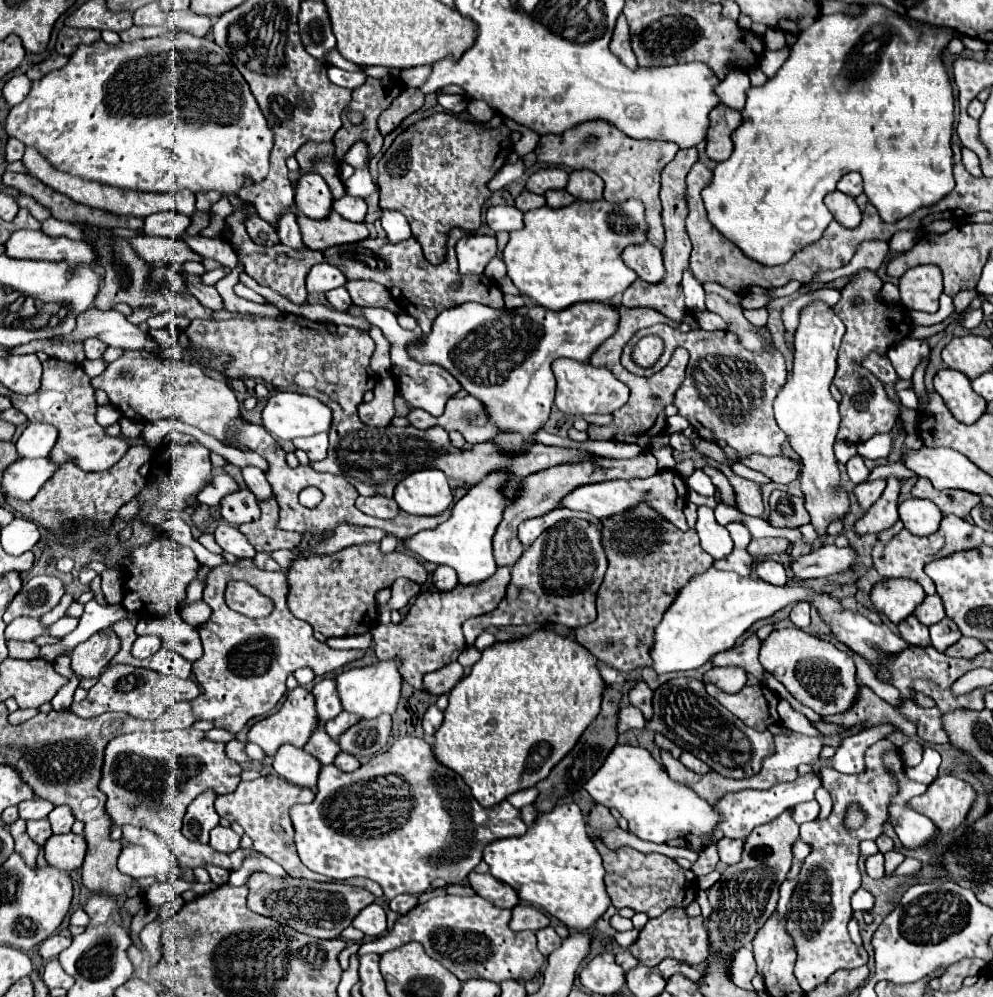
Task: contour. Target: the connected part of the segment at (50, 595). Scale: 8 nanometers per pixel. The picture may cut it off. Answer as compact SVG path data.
M38 575L32 577L14 597L14 601L8 605L4 613L4 621L10 623L12 619L20 615L30 617L42 617L46 611L50 611L66 593L64 583L58 577L50 575Z

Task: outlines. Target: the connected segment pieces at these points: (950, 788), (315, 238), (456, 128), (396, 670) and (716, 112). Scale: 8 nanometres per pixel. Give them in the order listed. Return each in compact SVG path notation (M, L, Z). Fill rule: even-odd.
M938 777L928 785L926 793L914 797L910 805L930 817L942 831L954 831L968 815L974 801L974 789L956 777Z
M332 211L328 219L310 219L306 215L298 215L298 225L306 247L312 251L324 251L334 245L358 243L370 235L364 223L350 223L348 219L342 219L336 211Z
M436 113L398 135L378 161L380 209L400 211L410 221L412 235L432 265L444 261L448 233L454 227L468 231L480 227L480 209L490 199L486 185L512 151L508 135L506 125L484 127L450 113Z
M388 659L388 661L378 661L378 663L366 665L366 667L346 669L340 675L336 675L342 707L350 713L360 715L360 719L372 719L374 715L380 715L380 713L392 715L396 711L396 705L400 699L400 689L402 689L400 665L402 665L400 659Z
M718 105L710 113L710 129L708 129L708 147L706 155L720 163L732 155L732 133L742 125L742 115L738 111L728 109L726 105Z

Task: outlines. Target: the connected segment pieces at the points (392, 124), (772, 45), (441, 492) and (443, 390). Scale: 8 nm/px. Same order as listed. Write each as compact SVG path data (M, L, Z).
M406 87L402 91L402 95L386 109L382 111L382 115L378 117L378 129L380 133L386 137L388 133L392 133L408 115L412 115L414 111L418 111L424 105L424 95L420 89L412 89Z
M768 29L764 33L764 43L768 49L782 49L786 45L786 39L784 39L784 33L780 29Z
M422 469L396 485L394 501L410 515L440 515L452 503L452 489L442 471Z
M350 307L348 311L350 311L352 315L366 317L372 325L380 327L382 333L384 333L384 337L390 341L392 377L396 379L398 395L408 403L408 407L412 407L412 409L424 409L426 413L430 413L430 415L434 415L434 417L442 415L442 413L444 413L446 401L448 401L454 393L458 393L462 387L460 387L460 383L454 379L454 375L450 375L444 367L420 363L420 361L416 361L416 359L408 353L408 347L420 343L423 334L402 329L402 327L398 325L396 315L394 315L392 311L382 311L382 309L360 309L360 307Z

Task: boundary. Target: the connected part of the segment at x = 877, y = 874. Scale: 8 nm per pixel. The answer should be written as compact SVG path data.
M881 852L872 855L872 859L868 859L866 873L868 873L872 879L882 879L882 877L884 877L884 855L882 855Z

